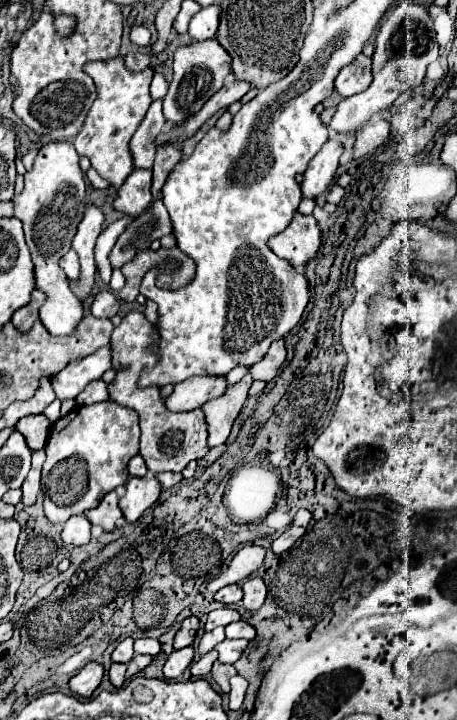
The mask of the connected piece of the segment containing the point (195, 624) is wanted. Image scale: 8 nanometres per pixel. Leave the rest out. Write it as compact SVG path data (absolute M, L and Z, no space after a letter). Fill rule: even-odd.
M187 617L187 619L183 621L183 625L181 625L181 629L179 629L177 635L175 635L173 647L175 647L175 649L183 649L183 647L191 645L193 639L195 639L197 629L199 629L199 619L197 619L197 617Z

